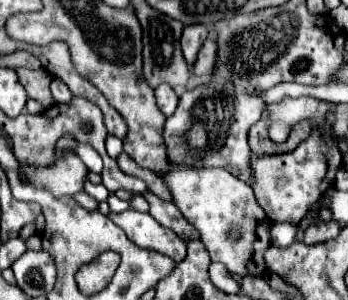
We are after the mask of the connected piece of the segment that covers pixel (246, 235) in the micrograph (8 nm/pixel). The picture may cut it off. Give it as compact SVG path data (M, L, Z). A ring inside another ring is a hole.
M175 169L167 177L167 187L183 217L199 229L201 243L211 253L211 261L221 261L233 275L245 277L245 267L253 261L257 241L263 251L269 245L269 221L253 189L237 177L231 177L225 169ZM233 231L237 231L237 237L231 237Z

